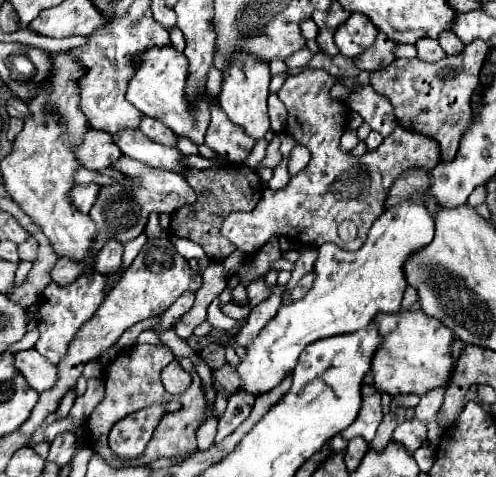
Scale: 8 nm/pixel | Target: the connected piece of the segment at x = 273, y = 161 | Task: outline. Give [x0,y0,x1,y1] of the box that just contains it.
[258,137,282,169]

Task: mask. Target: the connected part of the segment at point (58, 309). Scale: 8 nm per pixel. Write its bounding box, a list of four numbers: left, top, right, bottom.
[36,271,108,365]

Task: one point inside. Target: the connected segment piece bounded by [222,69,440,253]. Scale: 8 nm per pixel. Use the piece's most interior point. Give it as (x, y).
(309, 209)

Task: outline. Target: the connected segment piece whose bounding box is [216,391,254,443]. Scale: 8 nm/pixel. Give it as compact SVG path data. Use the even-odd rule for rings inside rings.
M238 391L234 393L230 399L228 399L228 407L226 407L226 413L220 417L218 421L218 435L216 435L216 443L222 441L224 437L228 437L252 411L254 407L254 397L244 393L244 391Z

